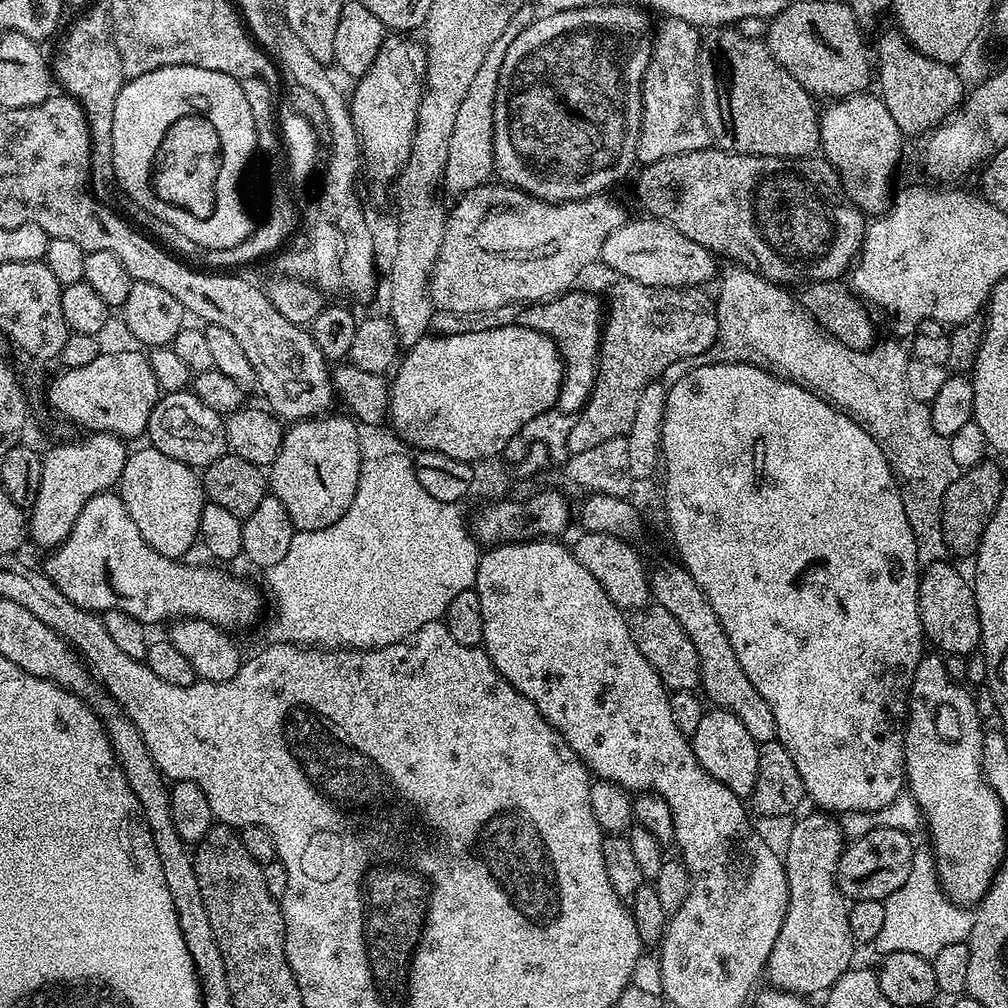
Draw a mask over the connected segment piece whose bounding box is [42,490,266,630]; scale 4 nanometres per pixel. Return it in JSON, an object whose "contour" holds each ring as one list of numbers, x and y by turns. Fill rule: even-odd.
{"contour":[[112,490,90,498,82,506,70,534,49,556,42,571,74,606,97,614,125,612,145,626,187,618,205,620,225,630,248,628,263,614,264,600,266,604,263,591,260,593,240,576,223,572,223,567,203,568,158,554,138,534,134,518]]}

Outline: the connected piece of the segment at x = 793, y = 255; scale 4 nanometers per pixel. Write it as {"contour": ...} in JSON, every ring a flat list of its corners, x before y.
{"contour":[[713,146,645,164,639,170,636,196,651,219,665,220,717,257,725,256,725,261,759,272,781,286,792,286,795,280,840,280,860,255,865,213,849,200,838,174,823,158,756,156]]}

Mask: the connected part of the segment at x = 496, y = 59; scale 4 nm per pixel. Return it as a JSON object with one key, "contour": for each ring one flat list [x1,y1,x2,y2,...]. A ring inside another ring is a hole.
{"contour":[[525,6,514,14,514,18,506,26,503,36,490,46,486,54,486,62,474,74,474,82,470,82,470,90,466,90,466,98,462,98,462,106,458,110,458,118,454,121,454,134,450,137,450,158,446,158,446,170,444,171,443,187,453,192,453,197,459,198,465,192,474,190,482,184,489,183,494,169,494,118,492,107,496,101,496,87,500,77,500,67,504,61,504,55,508,45,516,35,534,19,531,7]]}

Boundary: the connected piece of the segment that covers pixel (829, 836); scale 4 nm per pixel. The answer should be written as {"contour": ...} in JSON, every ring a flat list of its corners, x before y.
{"contour":[[812,810,809,816,797,819,792,826,790,844,783,854,784,869,788,879,788,909,782,922,782,930,778,930,778,942,774,942,774,950,770,950,766,980,773,989,809,994,808,992,827,993,843,972,848,971,852,960,854,941,850,934,850,918,848,917,849,899,843,896,836,884,836,867,843,854,846,841,840,832,835,815,823,810]]}

